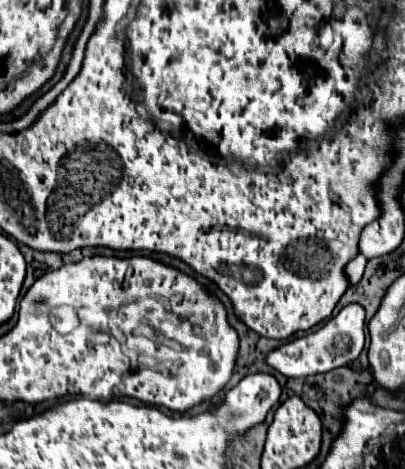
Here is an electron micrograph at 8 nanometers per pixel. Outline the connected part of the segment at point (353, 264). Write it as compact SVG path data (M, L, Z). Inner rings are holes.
M357 256L355 260L351 260L351 262L347 264L345 272L347 272L347 276L349 276L351 284L357 284L357 282L361 280L361 276L363 276L363 266L365 266L365 262L367 262L367 258L365 258L365 256Z

